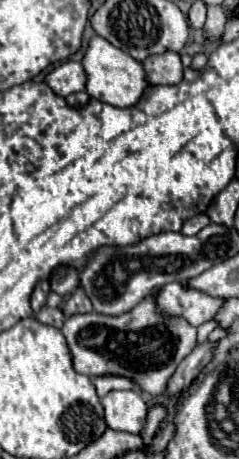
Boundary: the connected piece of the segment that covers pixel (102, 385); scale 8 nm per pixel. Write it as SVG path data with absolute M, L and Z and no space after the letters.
M100 376L100 378L94 378L92 382L100 398L104 398L112 390L134 390L136 388L132 386L132 382L128 382L128 378L116 378L116 376Z

